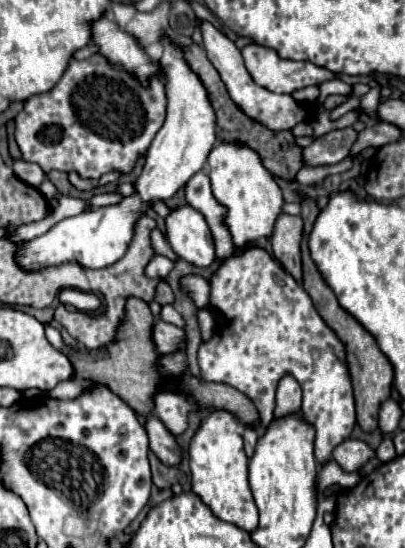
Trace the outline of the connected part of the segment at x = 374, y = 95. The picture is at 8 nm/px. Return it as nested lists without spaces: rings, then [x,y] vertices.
[[[377,85],[371,88],[371,91],[369,91],[367,95],[361,97],[361,109],[363,109],[363,111],[375,111],[375,107],[380,103],[380,91],[381,86]]]

